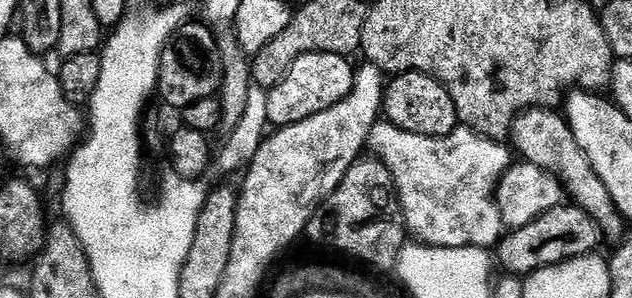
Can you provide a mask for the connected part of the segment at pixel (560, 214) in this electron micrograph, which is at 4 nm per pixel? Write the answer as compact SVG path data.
M561 206L544 212L526 226L509 231L498 245L503 271L508 274L531 274L579 256L591 256L606 236L605 229L579 206Z

